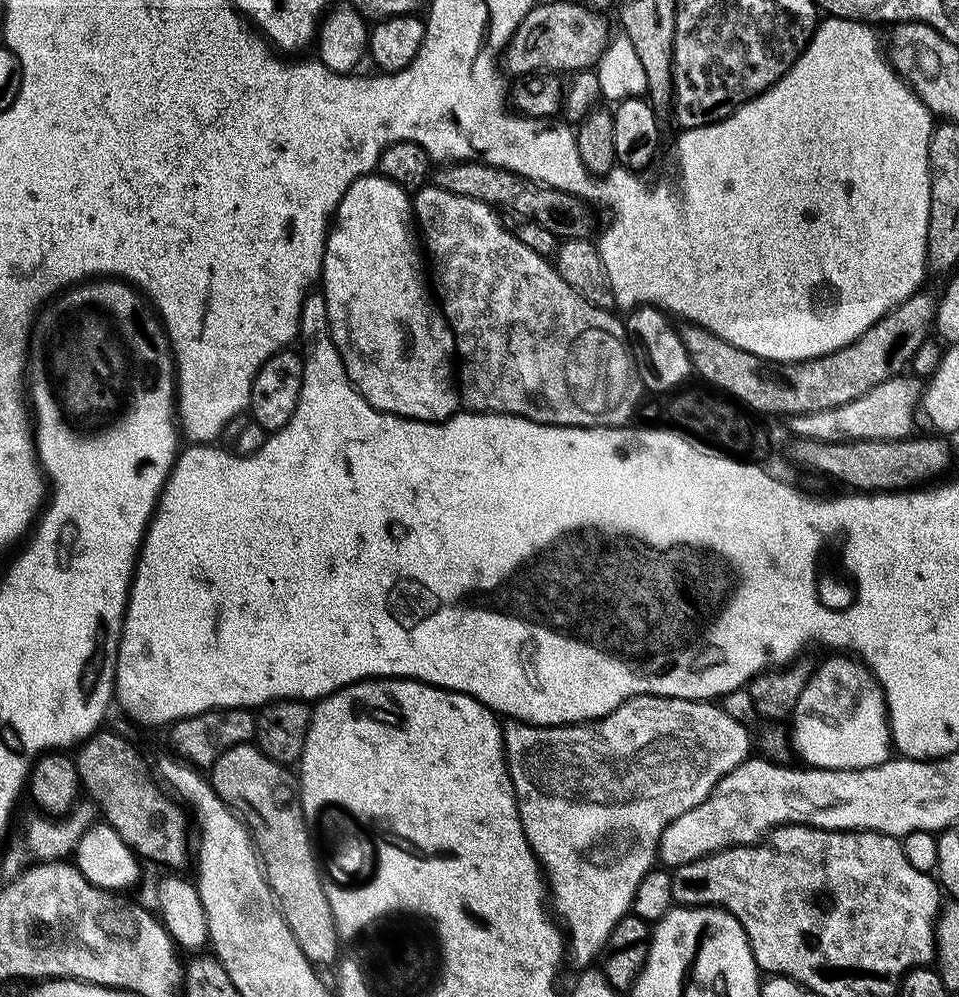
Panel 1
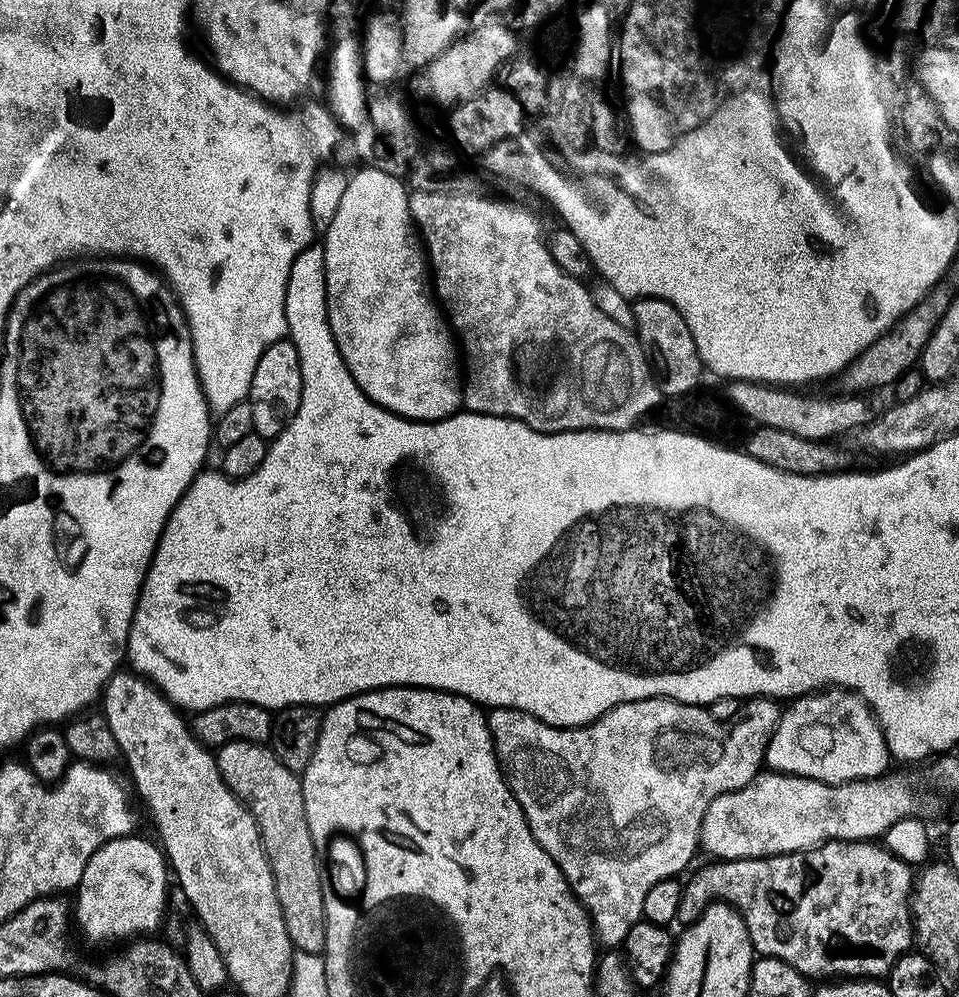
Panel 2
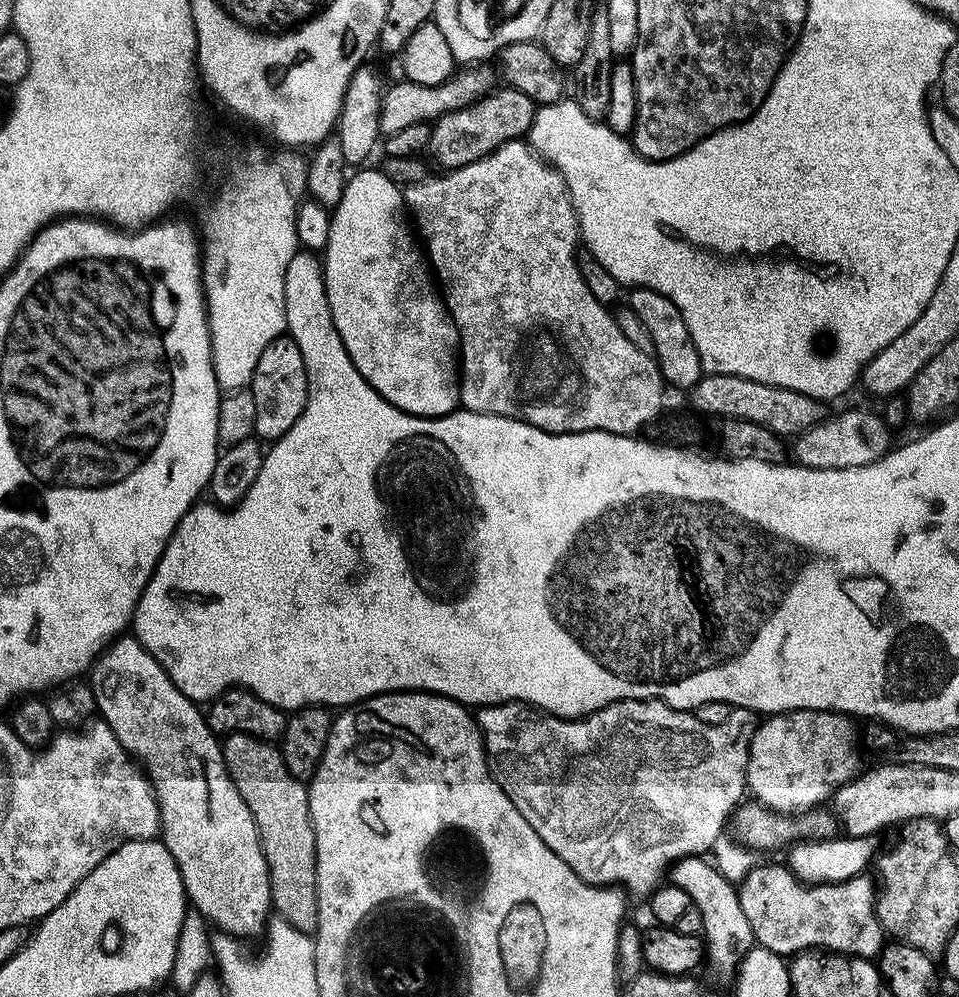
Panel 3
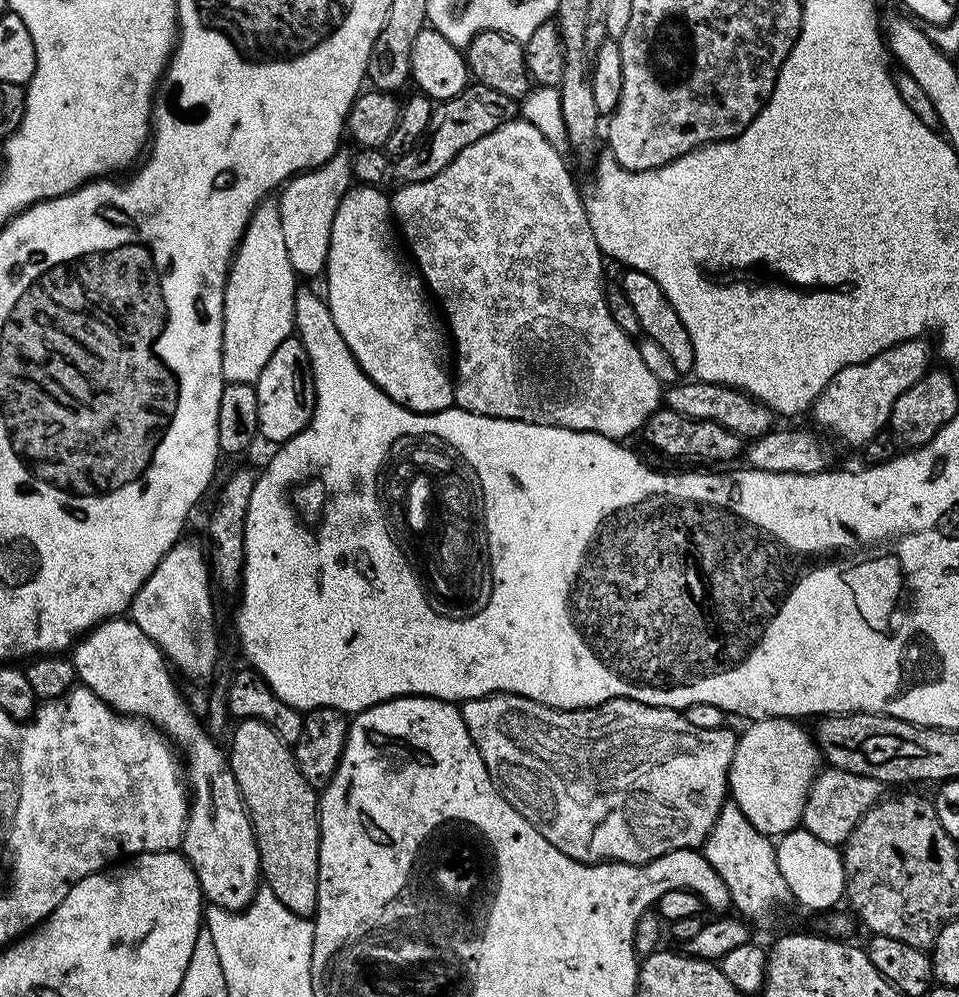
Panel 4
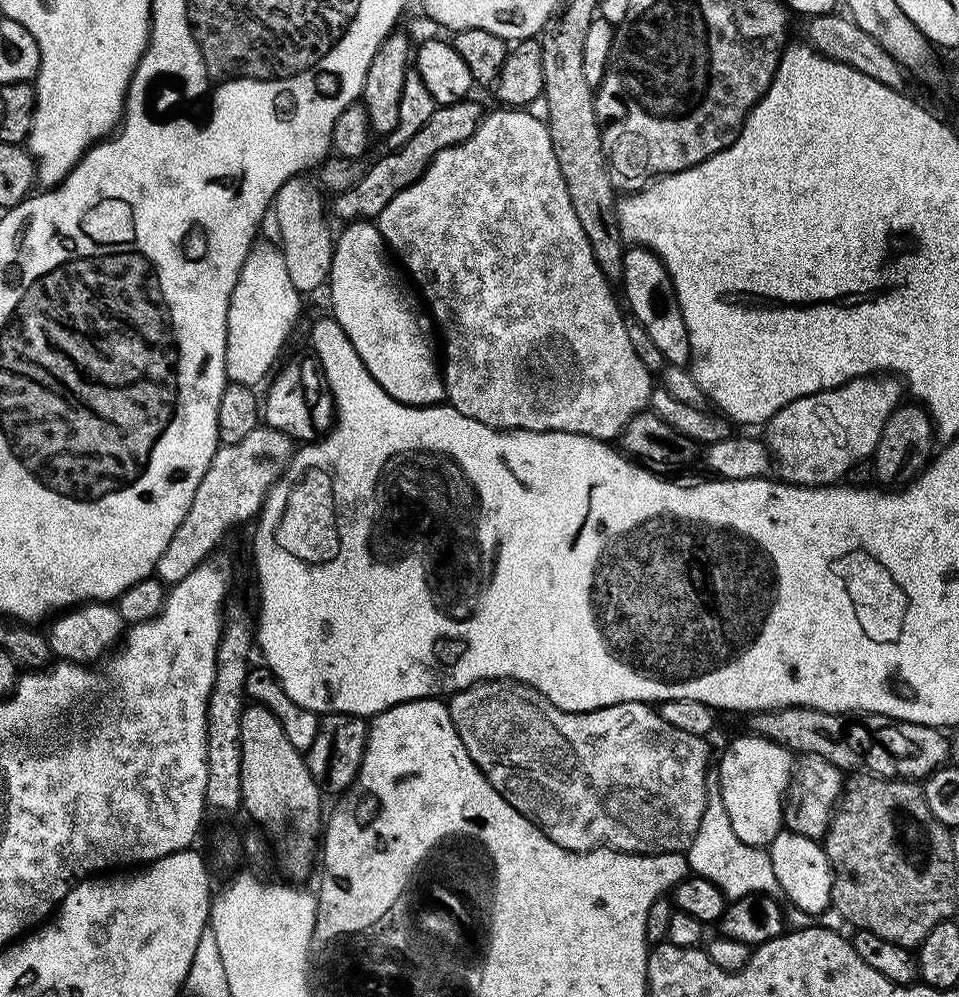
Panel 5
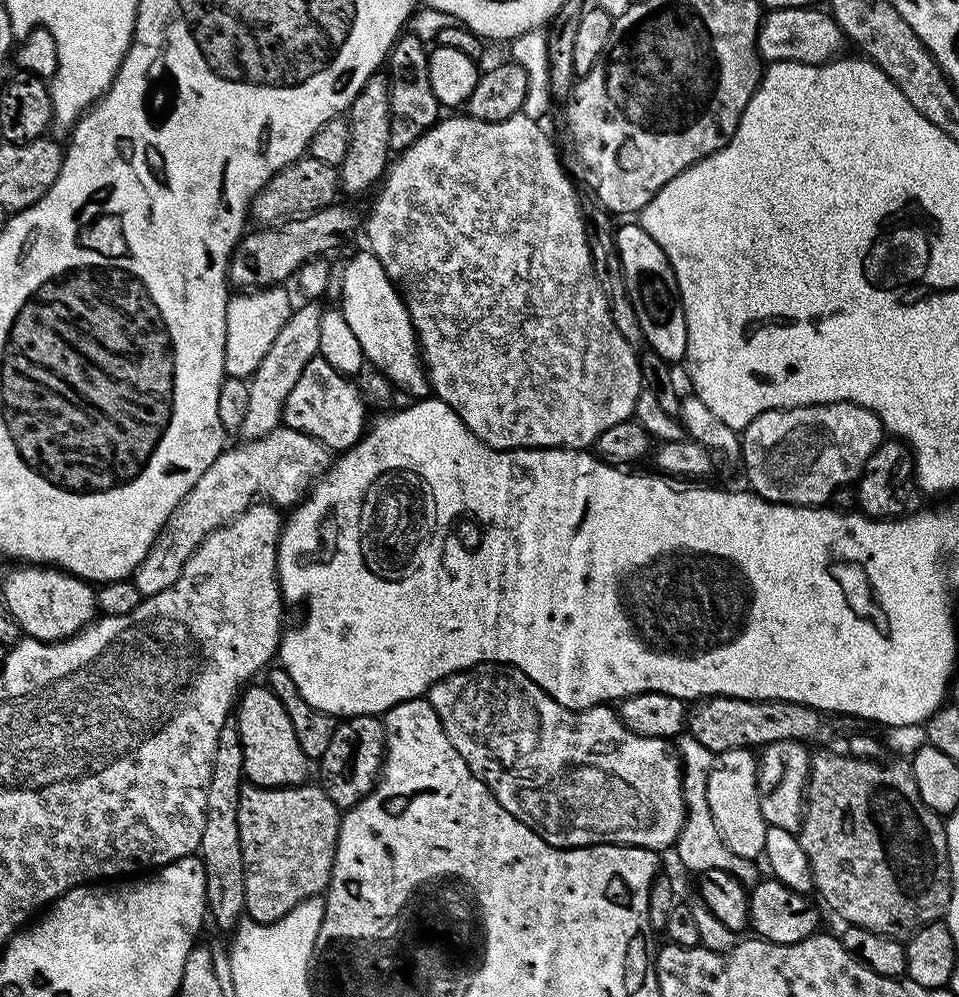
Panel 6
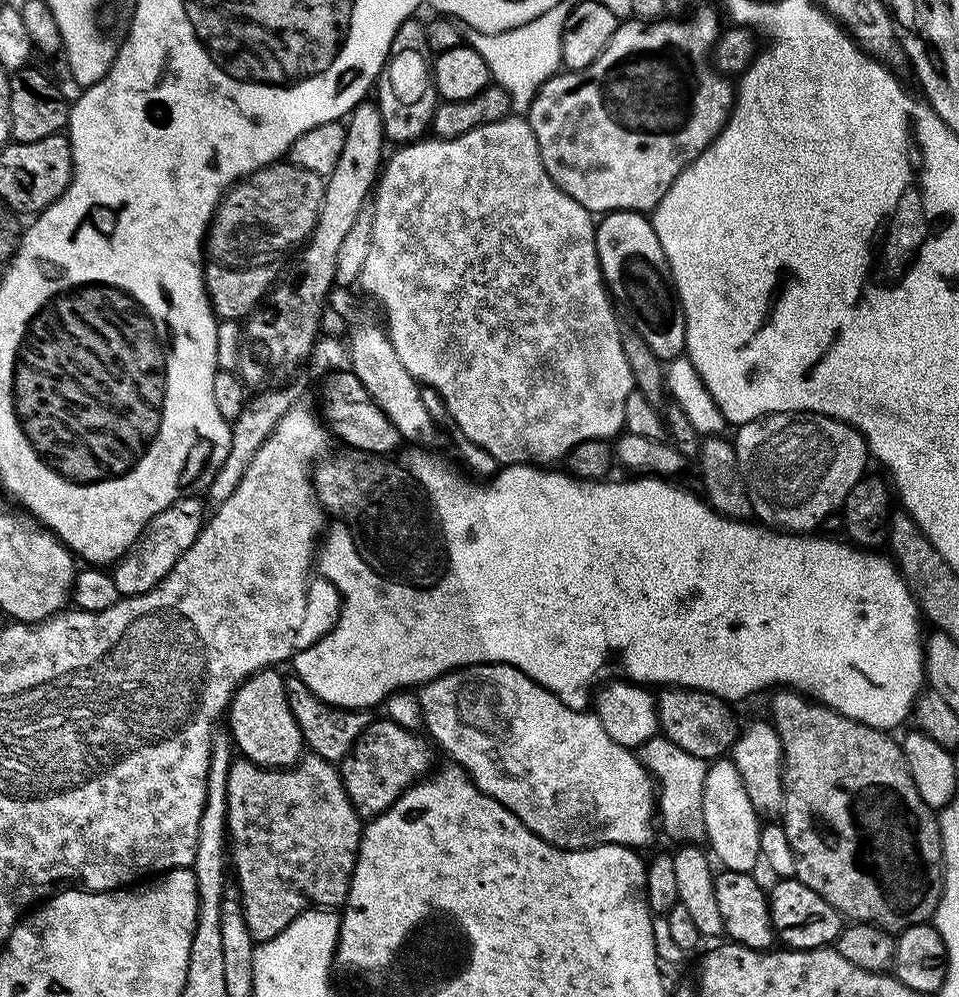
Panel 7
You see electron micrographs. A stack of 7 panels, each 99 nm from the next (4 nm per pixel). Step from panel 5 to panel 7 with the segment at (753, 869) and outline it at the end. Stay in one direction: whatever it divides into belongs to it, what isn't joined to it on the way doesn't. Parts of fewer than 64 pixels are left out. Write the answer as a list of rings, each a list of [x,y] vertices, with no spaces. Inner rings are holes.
[[[662,734],[648,739],[637,749],[637,756],[653,775],[658,785],[658,820],[665,834],[678,844],[698,844],[705,839],[703,814],[704,782],[707,761],[687,754]]]

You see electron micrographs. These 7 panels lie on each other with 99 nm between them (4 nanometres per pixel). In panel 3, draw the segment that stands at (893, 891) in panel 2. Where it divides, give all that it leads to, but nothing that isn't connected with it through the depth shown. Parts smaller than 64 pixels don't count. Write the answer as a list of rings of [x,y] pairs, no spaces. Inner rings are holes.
[[[764,862],[757,863],[756,867],[750,869],[744,880],[741,880],[738,884],[738,895],[740,897],[740,905],[742,906],[742,914],[745,915],[746,922],[749,923],[749,933],[751,938],[753,937],[756,939],[753,941],[755,941],[759,947],[765,948],[766,950],[774,950],[778,955],[785,958],[791,958],[795,956],[797,952],[807,952],[816,949],[827,951],[835,955],[855,956],[857,959],[871,959],[879,953],[884,944],[884,932],[876,918],[876,888],[873,881],[870,878],[870,881],[866,878],[867,875],[861,874],[854,876],[852,879],[847,879],[844,882],[811,885],[808,883],[801,883],[797,880],[789,867],[785,866],[783,863],[780,864],[764,864]]]

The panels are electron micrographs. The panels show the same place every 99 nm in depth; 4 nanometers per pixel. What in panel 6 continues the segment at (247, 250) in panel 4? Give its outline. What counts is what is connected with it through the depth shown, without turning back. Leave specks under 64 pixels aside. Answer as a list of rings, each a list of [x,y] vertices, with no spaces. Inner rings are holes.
[[[280,286],[271,288],[258,288],[255,290],[244,290],[233,295],[226,306],[226,346],[224,347],[224,371],[228,376],[241,378],[251,377],[256,367],[265,358],[266,352],[278,337],[278,332],[287,322],[287,318],[294,309],[294,302],[284,293],[285,289]]]

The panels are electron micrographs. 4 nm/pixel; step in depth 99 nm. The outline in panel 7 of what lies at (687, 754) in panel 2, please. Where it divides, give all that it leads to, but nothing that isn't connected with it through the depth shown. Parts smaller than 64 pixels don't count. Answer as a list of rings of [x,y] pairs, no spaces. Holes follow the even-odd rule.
[[[469,664],[467,668],[458,668],[439,676],[436,680],[429,680],[418,692],[420,698],[420,714],[423,727],[428,727],[427,735],[434,741],[435,747],[448,755],[451,763],[459,764],[469,778],[478,786],[478,790],[494,798],[510,814],[518,817],[531,832],[556,848],[575,850],[578,848],[592,848],[596,844],[625,844],[627,848],[639,849],[652,836],[652,820],[658,816],[658,788],[654,783],[653,775],[644,767],[637,753],[631,748],[618,745],[610,735],[606,734],[605,727],[599,718],[588,710],[571,708],[563,704],[552,692],[547,692],[538,682],[534,682],[522,670],[509,664]]]

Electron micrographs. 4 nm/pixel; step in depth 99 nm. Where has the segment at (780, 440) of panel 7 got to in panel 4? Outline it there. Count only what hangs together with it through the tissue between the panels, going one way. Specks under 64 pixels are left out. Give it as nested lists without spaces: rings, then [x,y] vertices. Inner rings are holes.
[[[924,338],[907,340],[874,354],[874,358],[866,362],[838,370],[811,406],[810,416],[816,419],[815,427],[825,428],[844,444],[863,446],[872,442],[879,432],[888,428],[894,402],[933,367],[934,348],[926,341]]]

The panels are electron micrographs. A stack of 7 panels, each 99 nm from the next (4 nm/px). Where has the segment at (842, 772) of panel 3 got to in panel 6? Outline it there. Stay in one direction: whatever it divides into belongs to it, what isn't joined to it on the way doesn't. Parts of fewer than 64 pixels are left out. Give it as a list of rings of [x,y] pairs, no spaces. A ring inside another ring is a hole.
[[[739,748],[717,753],[708,778],[708,804],[725,844],[732,852],[755,861],[765,850],[766,824],[761,810],[760,792],[757,786],[759,763],[751,749]]]

